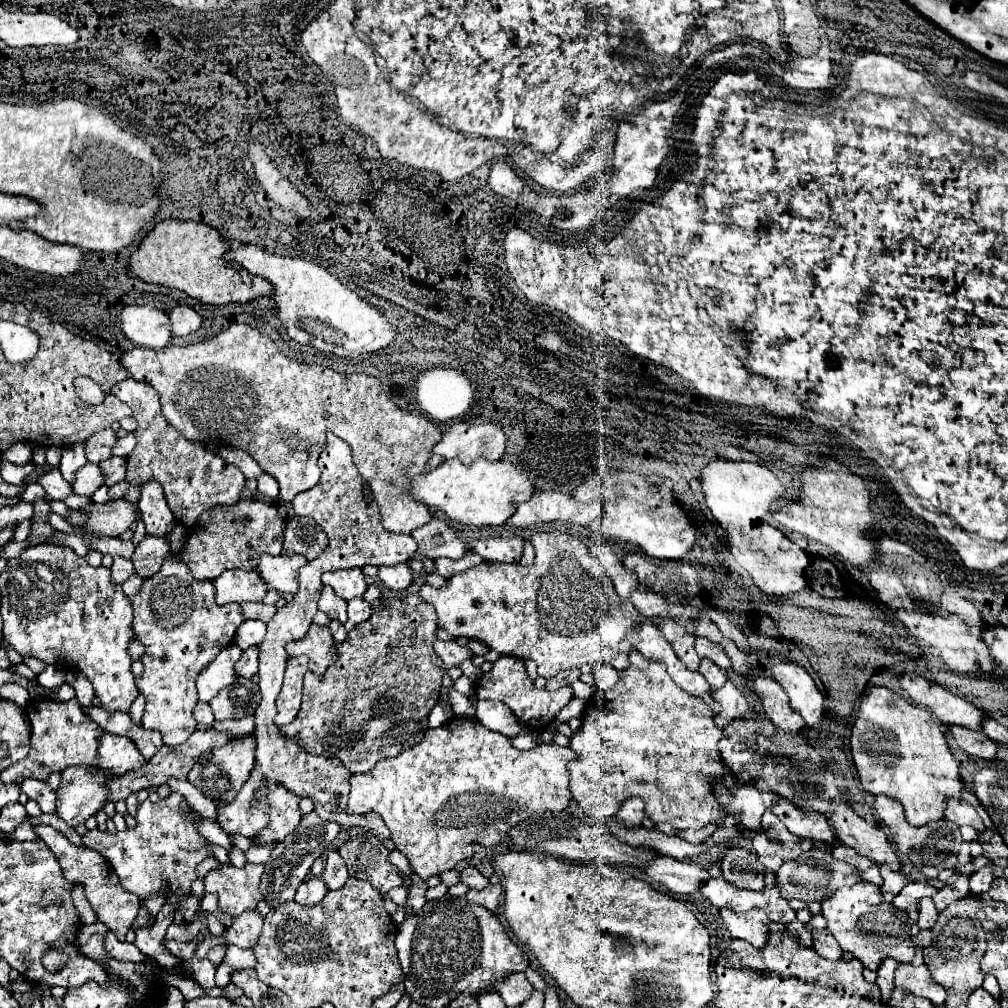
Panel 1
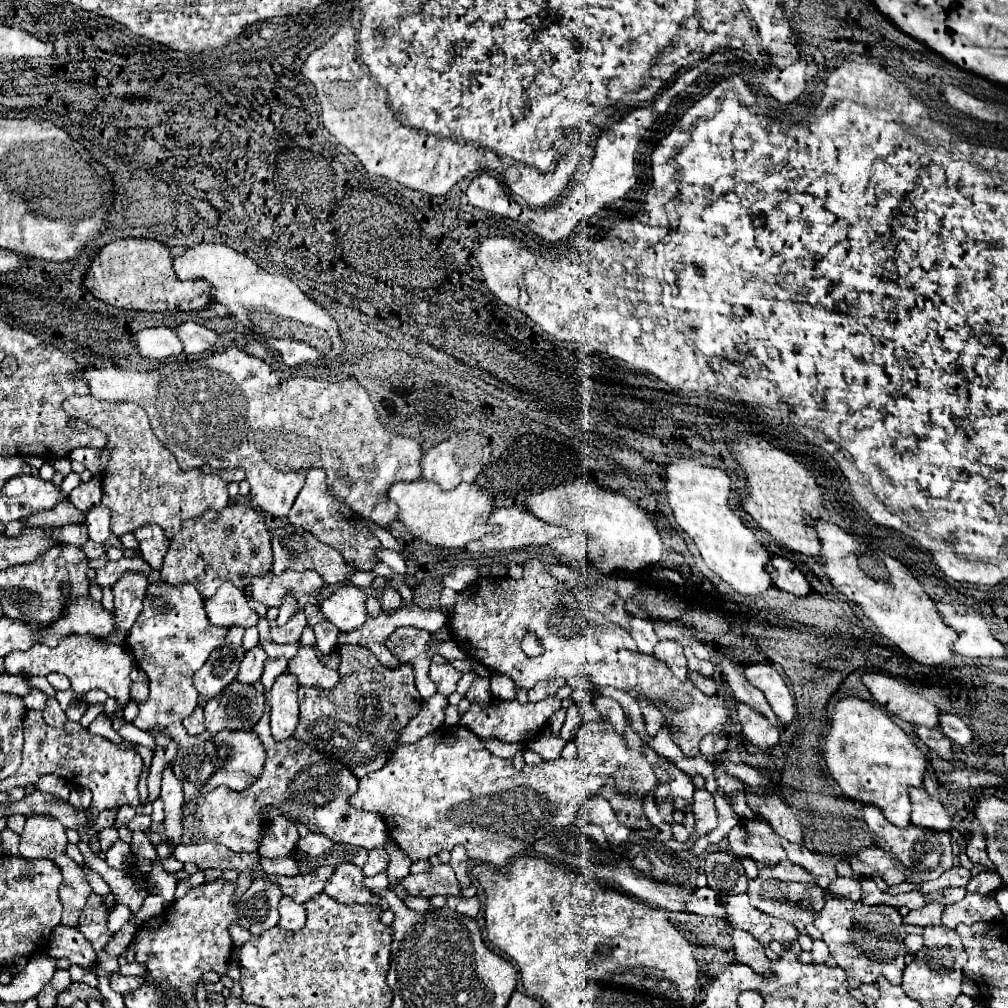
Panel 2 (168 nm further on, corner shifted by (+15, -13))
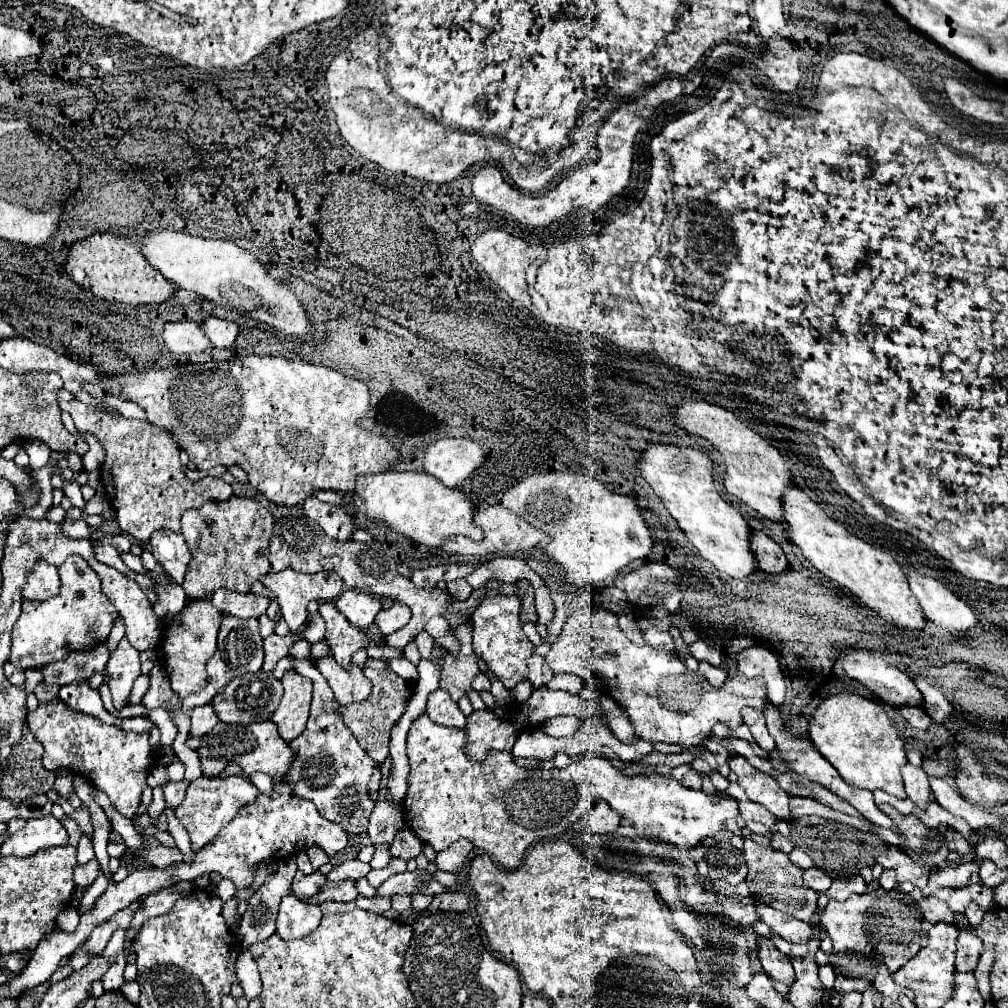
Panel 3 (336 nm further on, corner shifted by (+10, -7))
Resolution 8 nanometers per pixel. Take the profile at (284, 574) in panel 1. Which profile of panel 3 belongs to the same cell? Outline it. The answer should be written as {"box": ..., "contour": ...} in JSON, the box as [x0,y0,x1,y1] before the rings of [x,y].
{"box":[263,568,343,632],"contour":[[[285,568],[281,572],[269,572],[263,578],[263,586],[277,596],[279,606],[281,606],[281,614],[283,614],[283,620],[295,632],[305,622],[307,604],[311,600],[317,600],[317,602],[335,600],[341,594],[343,582],[341,582],[341,576],[335,574],[335,572],[331,572],[331,570],[321,570],[321,572],[315,572],[315,574],[303,574],[303,572],[297,572],[293,568]]]}

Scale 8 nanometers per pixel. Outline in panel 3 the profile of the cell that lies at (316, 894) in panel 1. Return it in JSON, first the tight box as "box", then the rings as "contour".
{"box":[277,894,321,940],"contour":[[[289,894],[281,900],[277,914],[277,934],[285,940],[303,938],[313,932],[321,922],[319,906],[313,906],[295,894]]]}

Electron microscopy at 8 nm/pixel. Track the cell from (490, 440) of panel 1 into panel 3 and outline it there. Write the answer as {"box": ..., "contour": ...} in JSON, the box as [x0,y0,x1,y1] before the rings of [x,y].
{"box":[425,438,485,486],"contour":[[[441,438],[433,442],[425,452],[425,474],[435,476],[445,486],[459,486],[469,474],[473,474],[481,462],[485,460],[485,452],[481,444],[471,438]]]}

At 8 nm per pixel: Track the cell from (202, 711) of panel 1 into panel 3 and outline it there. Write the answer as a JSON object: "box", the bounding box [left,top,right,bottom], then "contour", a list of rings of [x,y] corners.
{"box":[191,704,219,736],"contour":[[[211,704],[197,706],[191,714],[191,736],[205,736],[219,722]]]}

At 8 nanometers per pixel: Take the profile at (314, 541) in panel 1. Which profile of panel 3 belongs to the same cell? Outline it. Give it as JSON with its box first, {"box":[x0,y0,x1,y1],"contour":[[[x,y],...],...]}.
{"box":[269,516,537,648],"contour":[[[297,516],[297,518],[281,518],[275,522],[275,530],[273,530],[273,536],[271,536],[271,544],[269,544],[269,550],[271,550],[271,568],[273,572],[279,572],[283,568],[295,568],[299,572],[319,572],[319,570],[333,570],[337,572],[343,582],[349,586],[349,588],[359,588],[367,594],[379,594],[379,596],[389,596],[393,600],[399,600],[403,604],[407,604],[413,612],[411,616],[411,624],[407,624],[403,630],[397,630],[393,634],[387,636],[387,642],[393,644],[395,648],[403,648],[413,636],[417,636],[427,620],[431,616],[437,616],[437,614],[445,614],[447,606],[451,604],[451,612],[459,612],[459,614],[465,614],[469,616],[479,604],[481,604],[481,598],[485,598],[487,594],[517,594],[523,602],[521,606],[521,622],[535,622],[537,624],[537,612],[535,612],[535,602],[533,602],[533,588],[527,590],[527,594],[519,594],[515,584],[499,584],[497,580],[489,580],[487,586],[483,590],[475,590],[471,594],[471,598],[467,602],[457,602],[453,600],[445,590],[439,590],[439,588],[433,588],[433,590],[417,590],[413,586],[413,582],[409,578],[403,578],[397,574],[397,564],[387,548],[387,544],[379,542],[379,540],[373,540],[371,544],[363,544],[363,542],[355,542],[355,540],[333,540],[331,536],[327,536],[321,526],[317,522],[313,522],[311,518],[305,518],[305,516]]]}

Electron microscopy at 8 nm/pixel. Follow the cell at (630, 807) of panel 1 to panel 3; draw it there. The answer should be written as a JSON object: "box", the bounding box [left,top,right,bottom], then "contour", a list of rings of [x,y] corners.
{"box":[579,800,621,834],"contour":[[[599,800],[579,822],[583,830],[593,834],[613,834],[621,824],[621,816],[607,802]]]}

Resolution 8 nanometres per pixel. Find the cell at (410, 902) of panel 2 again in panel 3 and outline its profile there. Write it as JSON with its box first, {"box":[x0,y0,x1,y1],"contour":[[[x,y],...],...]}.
{"box":[391,894,411,912],"contour":[[[395,894],[391,898],[391,904],[393,904],[393,910],[397,912],[405,912],[411,908],[411,896],[409,894]]]}

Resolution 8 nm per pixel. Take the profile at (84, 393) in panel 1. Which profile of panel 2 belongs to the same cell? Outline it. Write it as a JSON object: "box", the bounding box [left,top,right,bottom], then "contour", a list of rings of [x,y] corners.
{"box":[62,396,228,538],"contour":[[[74,396],[64,400],[62,408],[68,416],[88,422],[108,436],[106,446],[110,448],[110,458],[102,472],[102,504],[112,512],[114,536],[134,532],[146,524],[158,524],[172,538],[180,530],[182,520],[196,518],[204,510],[222,510],[228,506],[228,482],[216,474],[202,474],[200,470],[182,472],[172,452],[154,436],[148,416],[138,404],[112,404],[94,400],[92,396]]]}

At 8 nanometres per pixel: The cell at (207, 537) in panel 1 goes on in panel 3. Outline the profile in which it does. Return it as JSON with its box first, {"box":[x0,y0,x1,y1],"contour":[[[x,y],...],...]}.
{"box":[181,496,273,598],"contour":[[[231,496],[223,502],[207,502],[181,516],[181,534],[191,550],[191,562],[185,574],[187,598],[211,596],[217,588],[249,592],[255,580],[271,570],[269,540],[273,534],[273,516],[253,498]]]}

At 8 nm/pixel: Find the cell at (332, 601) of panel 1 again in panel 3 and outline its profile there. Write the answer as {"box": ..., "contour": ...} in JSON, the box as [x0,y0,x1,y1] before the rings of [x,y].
{"box":[319,602,371,668],"contour":[[[333,602],[319,604],[319,612],[327,624],[325,642],[333,650],[333,658],[343,668],[349,668],[351,654],[369,646],[371,640],[365,636],[363,630],[357,630],[347,622],[347,618],[333,606]]]}

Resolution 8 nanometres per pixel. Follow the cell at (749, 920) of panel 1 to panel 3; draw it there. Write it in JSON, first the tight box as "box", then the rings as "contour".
{"box":[757,938,795,986],"contour":[[[759,938],[759,952],[757,952],[759,960],[761,960],[761,966],[763,966],[763,972],[769,974],[769,978],[773,980],[779,980],[787,986],[791,986],[795,982],[795,972],[793,972],[793,966],[789,962],[787,956],[783,956],[775,944],[767,938]]]}

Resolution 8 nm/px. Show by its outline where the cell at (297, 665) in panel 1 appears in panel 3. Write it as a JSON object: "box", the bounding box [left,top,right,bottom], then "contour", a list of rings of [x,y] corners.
{"box":[273,670,311,740],"contour":[[[287,670],[281,678],[283,698],[273,712],[273,722],[279,728],[283,740],[293,740],[305,730],[311,706],[311,680],[303,678],[295,670]]]}

